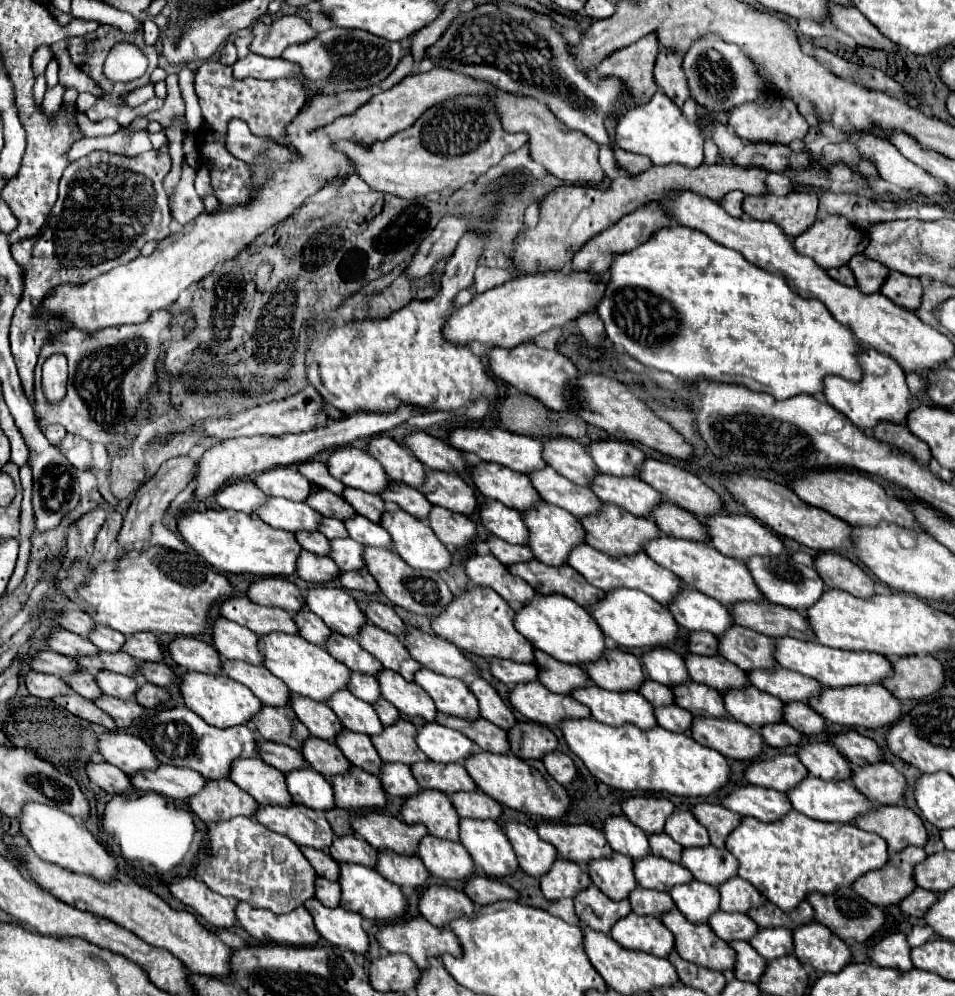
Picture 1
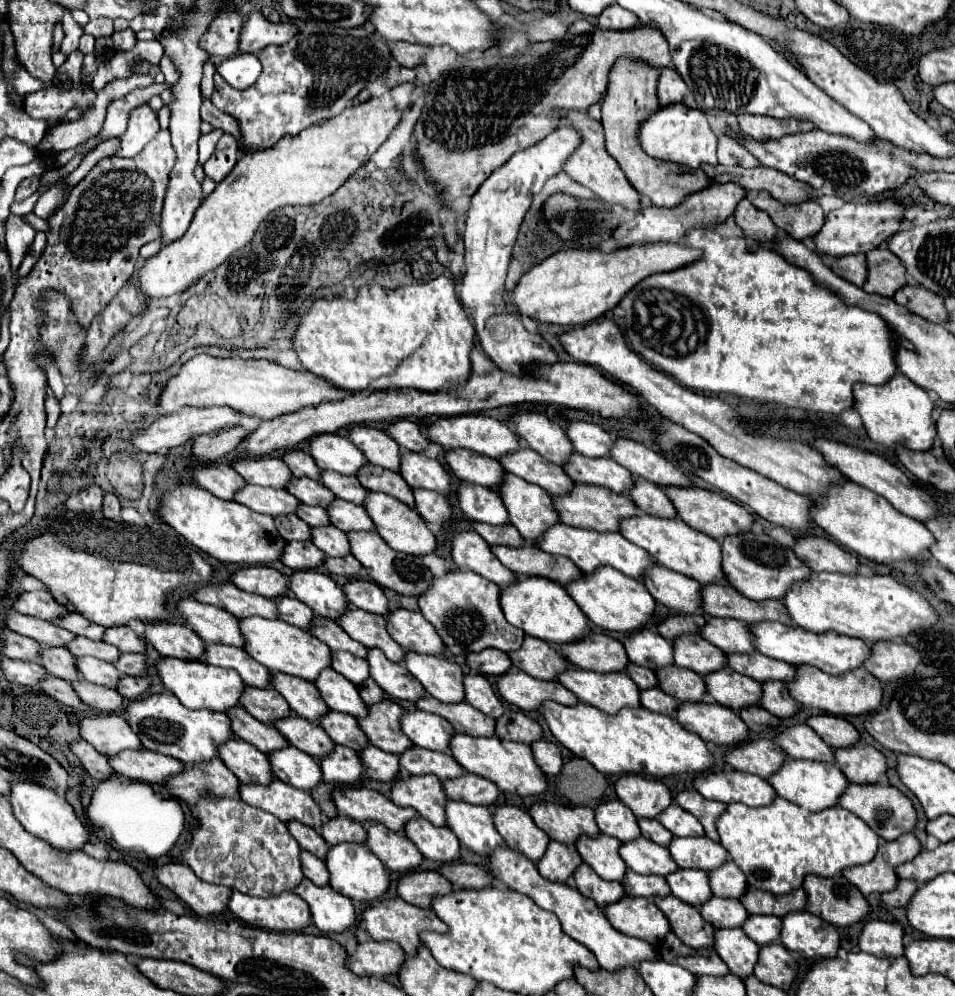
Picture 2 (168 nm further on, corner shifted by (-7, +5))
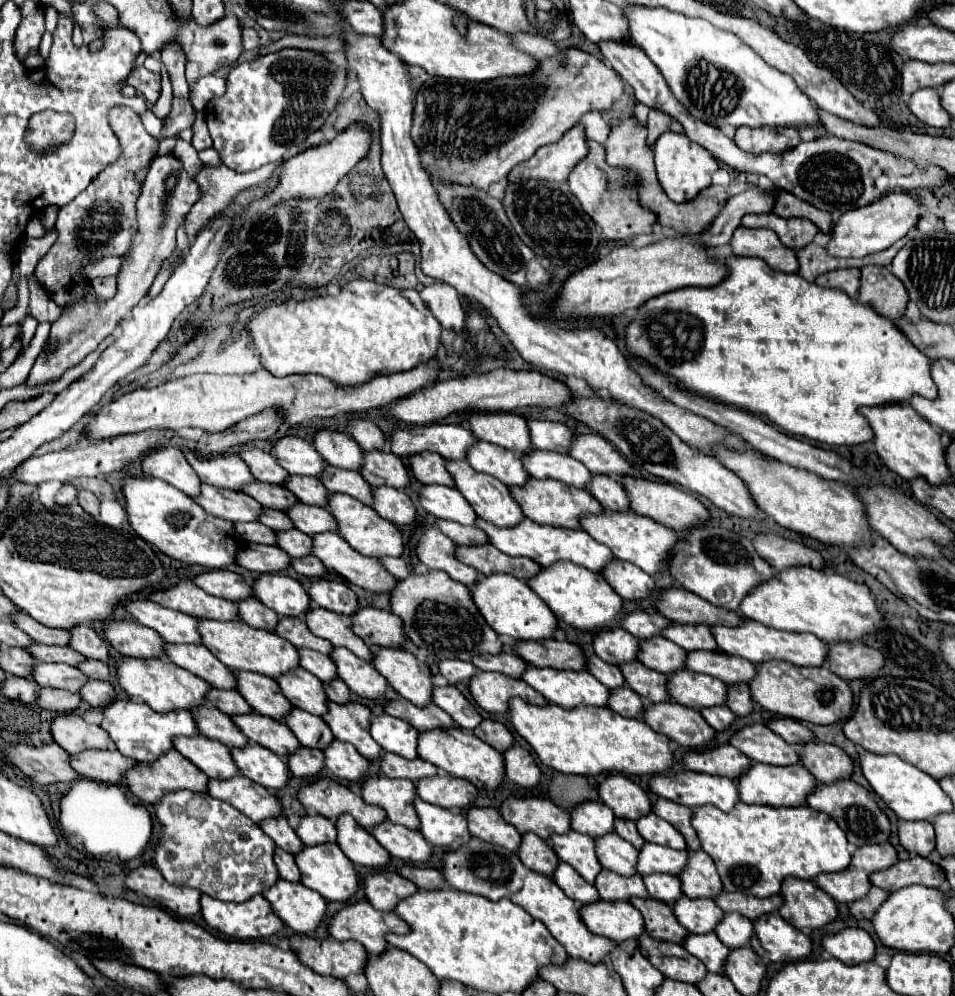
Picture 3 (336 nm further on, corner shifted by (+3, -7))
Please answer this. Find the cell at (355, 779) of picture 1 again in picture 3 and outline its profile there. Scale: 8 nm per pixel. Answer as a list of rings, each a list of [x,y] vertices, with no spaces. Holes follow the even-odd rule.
[[[301,747],[301,751],[287,757],[287,765],[295,777],[315,779],[325,769],[325,755],[319,749]]]

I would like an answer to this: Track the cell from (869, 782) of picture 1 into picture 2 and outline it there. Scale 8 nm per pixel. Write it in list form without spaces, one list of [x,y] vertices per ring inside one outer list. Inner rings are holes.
[[[857,743],[855,747],[835,749],[835,763],[851,783],[869,785],[877,783],[885,775],[887,763],[881,751],[867,743]]]

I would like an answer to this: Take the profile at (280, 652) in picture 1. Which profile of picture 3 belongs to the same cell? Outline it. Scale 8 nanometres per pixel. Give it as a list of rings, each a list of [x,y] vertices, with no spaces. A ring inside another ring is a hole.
[[[199,621],[199,633],[203,637],[203,645],[233,671],[253,671],[271,679],[279,679],[281,675],[287,675],[301,667],[295,645],[277,637],[271,631],[253,629],[243,621]]]

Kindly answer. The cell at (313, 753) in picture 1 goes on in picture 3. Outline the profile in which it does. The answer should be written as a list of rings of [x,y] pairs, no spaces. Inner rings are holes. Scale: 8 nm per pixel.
[[[259,713],[237,715],[233,717],[233,721],[241,729],[241,733],[247,735],[251,743],[263,745],[265,749],[277,753],[283,759],[301,749],[301,743],[283,721],[275,721]]]

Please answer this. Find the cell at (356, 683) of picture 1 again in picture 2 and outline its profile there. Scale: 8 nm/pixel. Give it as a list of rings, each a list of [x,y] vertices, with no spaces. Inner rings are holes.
[[[331,651],[331,667],[355,685],[363,685],[363,681],[369,677],[367,661],[347,651]]]

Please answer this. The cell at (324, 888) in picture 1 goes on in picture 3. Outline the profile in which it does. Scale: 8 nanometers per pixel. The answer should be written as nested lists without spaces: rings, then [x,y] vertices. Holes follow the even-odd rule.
[[[275,849],[275,865],[279,869],[279,877],[291,883],[299,883],[301,881],[301,871],[297,869],[295,857],[291,853],[285,853],[281,849]]]

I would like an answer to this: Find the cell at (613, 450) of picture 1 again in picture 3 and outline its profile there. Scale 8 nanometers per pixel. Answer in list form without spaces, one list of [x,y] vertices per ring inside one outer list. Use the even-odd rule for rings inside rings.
[[[529,421],[529,431],[533,437],[533,445],[537,449],[545,451],[557,451],[557,453],[569,453],[569,447],[573,443],[573,429],[569,429],[563,423],[555,421]]]

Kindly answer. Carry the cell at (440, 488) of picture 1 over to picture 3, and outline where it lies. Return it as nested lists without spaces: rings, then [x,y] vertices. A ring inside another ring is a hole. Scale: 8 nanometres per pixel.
[[[365,453],[365,469],[361,469],[361,475],[375,487],[385,485],[393,489],[407,489],[411,485],[411,473],[395,453]]]

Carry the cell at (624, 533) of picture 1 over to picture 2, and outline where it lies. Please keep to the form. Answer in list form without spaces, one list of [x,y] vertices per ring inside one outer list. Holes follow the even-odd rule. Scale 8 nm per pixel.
[[[575,483],[575,493],[567,493],[567,497],[551,497],[555,501],[555,511],[559,513],[561,523],[581,529],[595,531],[619,531],[619,521],[623,517],[631,517],[637,513],[637,507],[629,497],[619,497],[619,493],[611,493],[611,489],[595,489],[595,485],[579,485]]]

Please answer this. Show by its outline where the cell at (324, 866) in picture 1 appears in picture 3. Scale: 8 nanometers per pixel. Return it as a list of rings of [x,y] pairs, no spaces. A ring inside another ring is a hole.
[[[279,817],[279,819],[273,819],[273,821],[263,821],[259,825],[273,841],[279,849],[291,853],[291,855],[297,855],[303,851],[303,841],[299,841],[299,835],[289,827],[287,819],[285,817]]]

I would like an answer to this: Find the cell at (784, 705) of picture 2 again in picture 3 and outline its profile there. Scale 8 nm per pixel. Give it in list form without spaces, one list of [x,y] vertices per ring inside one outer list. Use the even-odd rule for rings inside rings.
[[[733,685],[729,687],[729,697],[727,697],[727,705],[731,711],[735,711],[737,717],[747,717],[753,713],[755,701],[749,693],[749,685]]]

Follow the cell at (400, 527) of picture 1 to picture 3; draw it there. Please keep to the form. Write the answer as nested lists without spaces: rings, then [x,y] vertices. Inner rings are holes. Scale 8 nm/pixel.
[[[333,493],[327,509],[337,517],[339,535],[353,549],[357,549],[359,553],[363,553],[367,557],[377,557],[377,559],[383,559],[383,557],[403,557],[405,545],[403,545],[401,531],[391,521],[385,521],[373,507],[369,507],[369,505],[353,499],[353,497],[349,497],[349,495]]]

